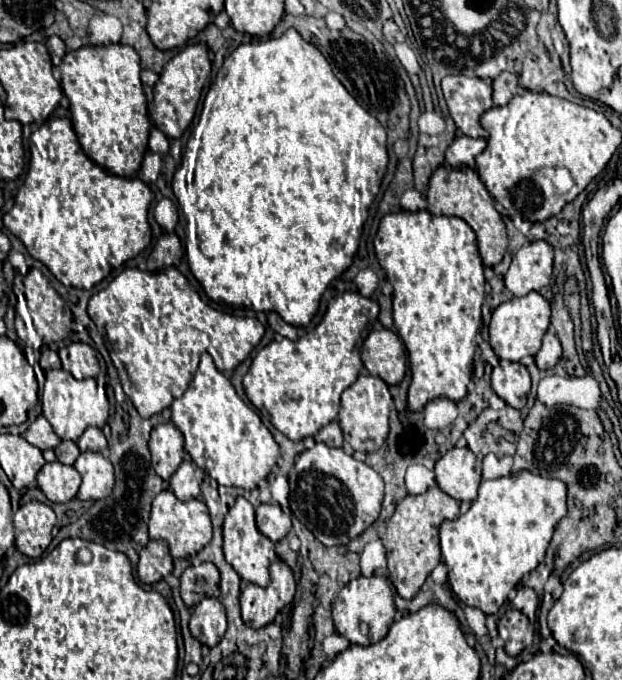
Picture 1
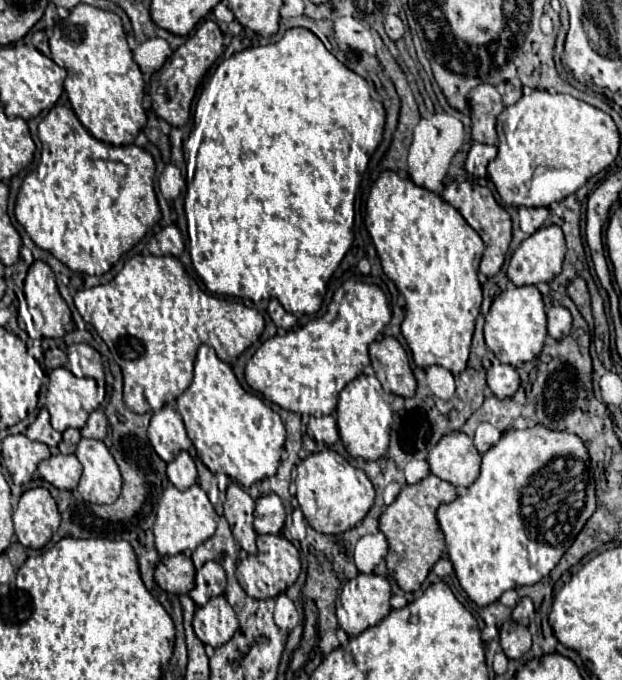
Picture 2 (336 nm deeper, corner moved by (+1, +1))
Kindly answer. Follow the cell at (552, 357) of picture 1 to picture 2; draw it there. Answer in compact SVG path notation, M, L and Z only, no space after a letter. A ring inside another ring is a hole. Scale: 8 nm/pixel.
M548 307L546 309L548 315L548 335L558 339L564 339L570 333L570 325L572 325L572 317L570 311L564 307Z

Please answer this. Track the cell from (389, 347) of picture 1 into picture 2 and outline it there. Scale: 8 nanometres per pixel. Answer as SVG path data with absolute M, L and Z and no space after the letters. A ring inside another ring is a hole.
M384 337L370 345L370 361L380 383L388 385L394 395L412 397L416 379L412 375L408 355L394 337Z

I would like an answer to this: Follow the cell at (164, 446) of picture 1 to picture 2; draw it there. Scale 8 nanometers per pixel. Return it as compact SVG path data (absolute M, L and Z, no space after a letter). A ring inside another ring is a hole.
M162 407L152 415L148 426L148 439L158 457L166 463L170 463L180 451L188 451L192 447L182 417L172 407Z

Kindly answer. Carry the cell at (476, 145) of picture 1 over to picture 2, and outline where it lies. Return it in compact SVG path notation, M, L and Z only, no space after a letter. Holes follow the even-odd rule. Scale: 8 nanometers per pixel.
M472 143L464 169L472 177L486 177L486 165L496 157L498 149L494 145L484 145L484 143Z

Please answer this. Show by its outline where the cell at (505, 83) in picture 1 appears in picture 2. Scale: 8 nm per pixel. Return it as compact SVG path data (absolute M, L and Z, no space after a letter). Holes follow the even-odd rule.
M519 80L508 81L504 87L502 100L504 105L510 106L516 103L522 96L522 84Z

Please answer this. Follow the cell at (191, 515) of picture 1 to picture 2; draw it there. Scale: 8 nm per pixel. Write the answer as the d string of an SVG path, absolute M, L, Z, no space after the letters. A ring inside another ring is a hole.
M196 483L186 491L178 491L174 485L170 485L162 493L156 523L154 523L154 539L156 539L158 553L166 557L166 555L178 555L184 551L194 551L200 543L204 543L214 535L216 519L218 517L210 499Z

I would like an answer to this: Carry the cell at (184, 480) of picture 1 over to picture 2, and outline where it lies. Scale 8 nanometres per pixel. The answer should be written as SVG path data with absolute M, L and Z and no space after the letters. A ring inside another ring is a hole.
M186 451L168 465L168 479L178 491L186 491L196 483L196 465Z

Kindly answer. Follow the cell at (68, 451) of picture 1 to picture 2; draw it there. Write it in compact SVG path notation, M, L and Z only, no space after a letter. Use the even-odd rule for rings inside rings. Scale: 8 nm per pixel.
M66 429L62 433L62 441L58 443L58 449L62 455L72 455L78 447L78 441L80 441L80 431L78 429Z

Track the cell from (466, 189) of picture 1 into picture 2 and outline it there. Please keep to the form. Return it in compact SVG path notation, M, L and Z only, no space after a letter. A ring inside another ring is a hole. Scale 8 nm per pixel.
M452 181L452 183L448 183L442 191L442 199L446 203L450 203L456 211L460 211L460 215L466 219L466 223L482 237L482 241L486 245L486 251L484 251L484 257L480 261L479 272L484 273L486 277L496 275L500 271L502 263L504 263L510 239L512 239L510 215L496 203L490 189L474 185L470 181Z

